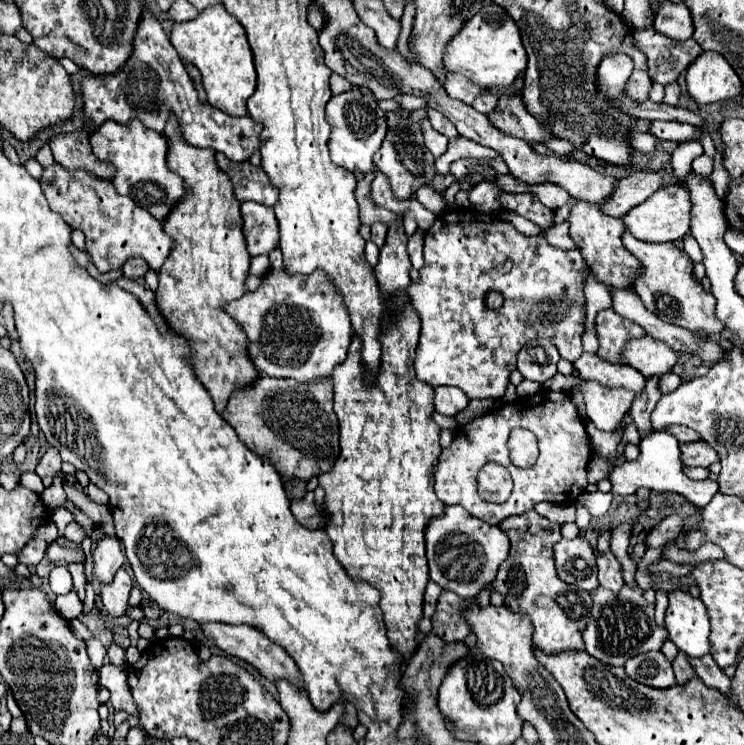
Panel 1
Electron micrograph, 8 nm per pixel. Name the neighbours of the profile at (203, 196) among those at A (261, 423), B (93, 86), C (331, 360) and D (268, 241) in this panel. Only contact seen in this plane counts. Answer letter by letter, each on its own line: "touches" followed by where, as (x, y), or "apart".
A: touches (234, 392)
B: touches (184, 137)
C: touches (241, 329)
D: touches (243, 232)

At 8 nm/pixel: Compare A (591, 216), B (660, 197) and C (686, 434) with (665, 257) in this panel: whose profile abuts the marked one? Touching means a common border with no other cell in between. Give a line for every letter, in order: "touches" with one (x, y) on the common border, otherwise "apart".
A: touches (634, 256)
B: touches (648, 241)
C: apart

